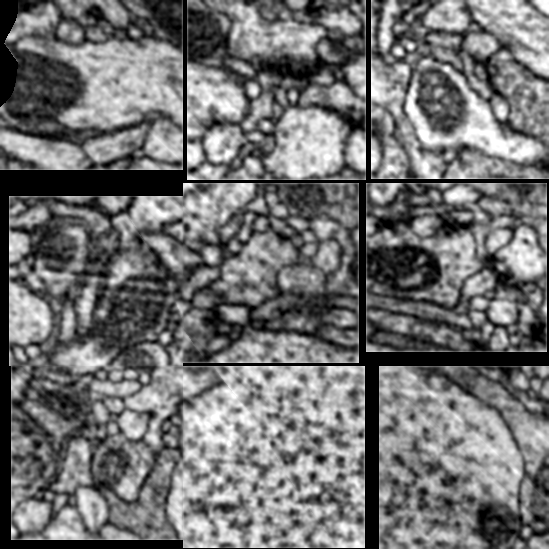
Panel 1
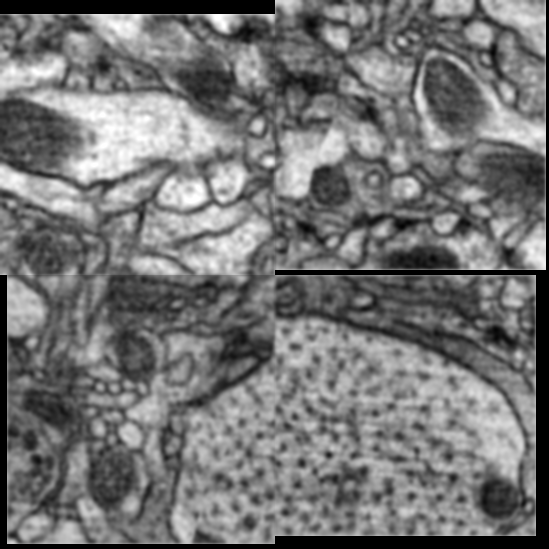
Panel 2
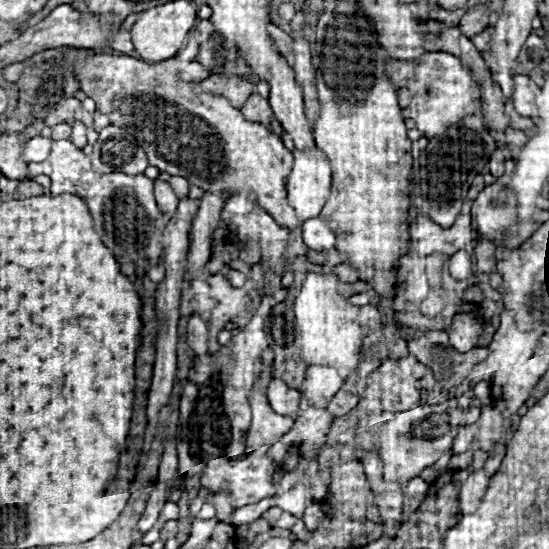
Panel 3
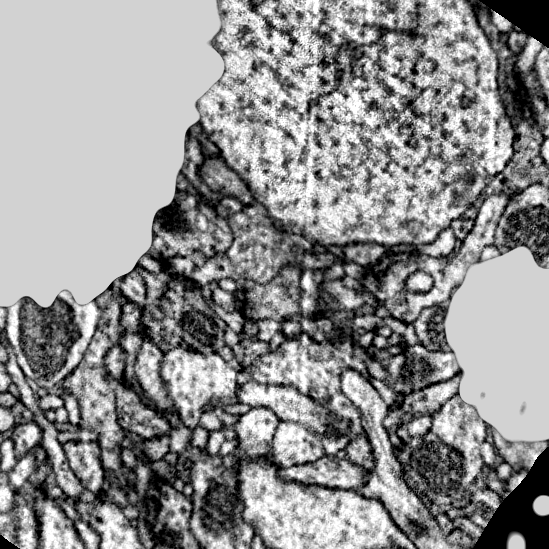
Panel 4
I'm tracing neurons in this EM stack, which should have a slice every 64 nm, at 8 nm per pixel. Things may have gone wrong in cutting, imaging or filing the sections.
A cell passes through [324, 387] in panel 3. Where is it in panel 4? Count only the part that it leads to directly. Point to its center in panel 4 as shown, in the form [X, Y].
[147, 363]

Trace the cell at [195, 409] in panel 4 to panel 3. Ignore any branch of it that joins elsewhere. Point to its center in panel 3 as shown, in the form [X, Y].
[329, 335]

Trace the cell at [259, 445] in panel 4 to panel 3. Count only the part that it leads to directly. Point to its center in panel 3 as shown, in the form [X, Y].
[314, 235]

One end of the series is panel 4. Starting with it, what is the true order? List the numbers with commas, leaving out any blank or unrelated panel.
4, 2, 1, 3

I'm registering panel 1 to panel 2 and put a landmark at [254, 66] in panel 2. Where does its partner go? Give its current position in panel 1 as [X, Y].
[251, 28]

